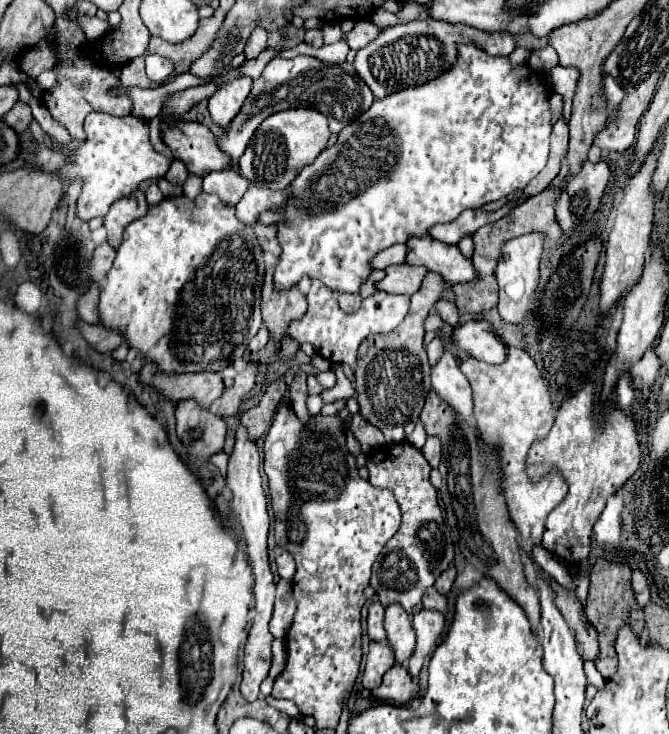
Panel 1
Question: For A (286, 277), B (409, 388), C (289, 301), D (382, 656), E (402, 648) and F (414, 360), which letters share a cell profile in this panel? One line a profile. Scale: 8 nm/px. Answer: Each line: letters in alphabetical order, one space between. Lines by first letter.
A
B F
C
D
E

